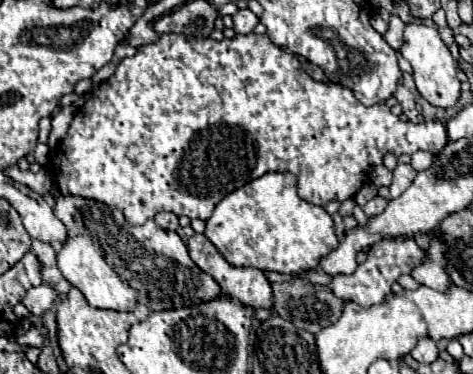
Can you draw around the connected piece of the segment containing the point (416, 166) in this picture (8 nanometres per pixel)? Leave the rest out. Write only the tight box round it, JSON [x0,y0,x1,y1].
[411,150,433,170]

